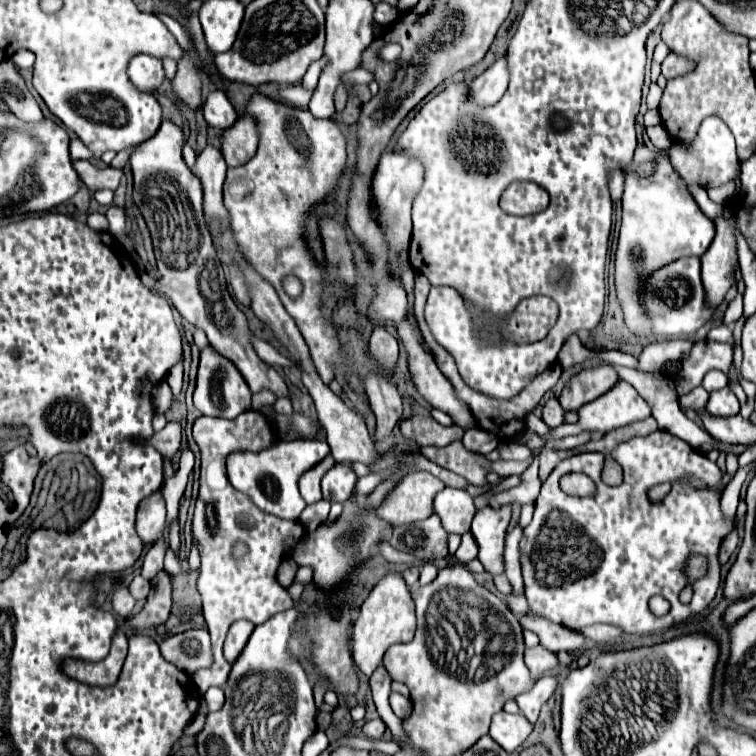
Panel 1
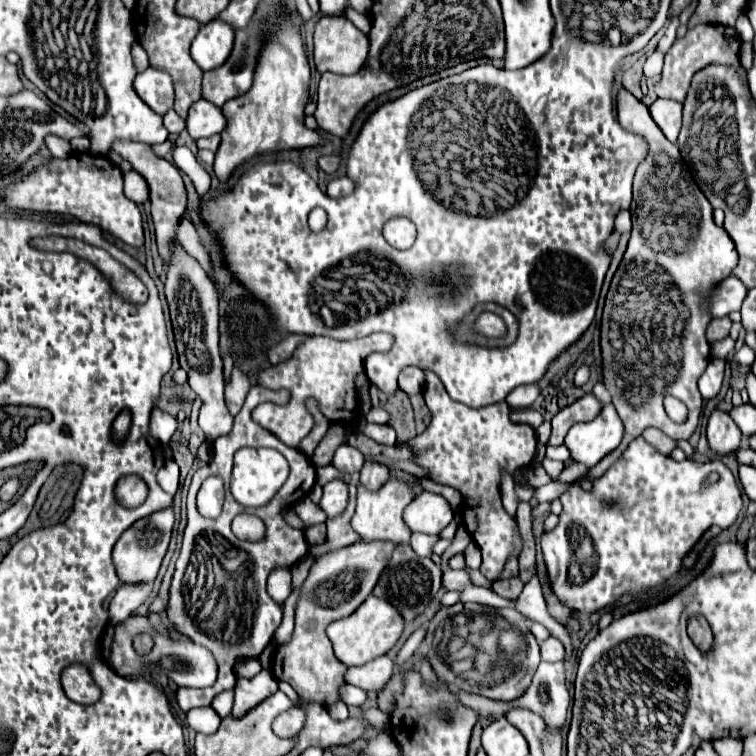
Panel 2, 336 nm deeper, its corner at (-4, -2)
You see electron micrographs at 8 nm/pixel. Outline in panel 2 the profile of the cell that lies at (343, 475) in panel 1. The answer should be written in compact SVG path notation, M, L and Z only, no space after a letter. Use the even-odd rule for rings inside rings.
M333 480L323 486L323 498L319 506L325 510L329 518L335 518L347 508L347 500L349 500L347 484L343 480Z

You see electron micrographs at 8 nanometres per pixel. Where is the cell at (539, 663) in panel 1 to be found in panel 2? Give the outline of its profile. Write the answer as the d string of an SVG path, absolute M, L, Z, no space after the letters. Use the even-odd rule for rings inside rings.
M549 638L541 644L541 658L543 662L563 662L565 660L565 646L557 638Z

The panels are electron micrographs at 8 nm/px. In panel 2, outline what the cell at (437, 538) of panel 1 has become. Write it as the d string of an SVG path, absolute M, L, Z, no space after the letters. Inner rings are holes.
M355 542L347 548L339 548L319 556L311 566L309 576L303 582L301 598L297 602L293 636L289 642L277 648L275 666L271 668L277 680L289 682L293 686L293 690L303 700L303 706L277 716L277 720L273 722L273 730L277 732L277 736L293 738L303 730L305 704L315 702L321 706L331 706L341 700L339 690L345 684L347 666L335 658L325 628L335 620L351 616L367 600L395 548L397 544L393 542Z

